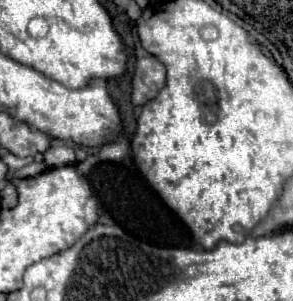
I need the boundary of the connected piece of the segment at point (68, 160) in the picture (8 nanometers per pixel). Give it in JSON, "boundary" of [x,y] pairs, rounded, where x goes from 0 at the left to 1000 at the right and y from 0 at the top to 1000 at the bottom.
{"boundary":[[[174,485],[154,512],[154,545],[167,558],[181,551],[215,551],[215,545],[256,545],[256,498],[235,485]]]}

